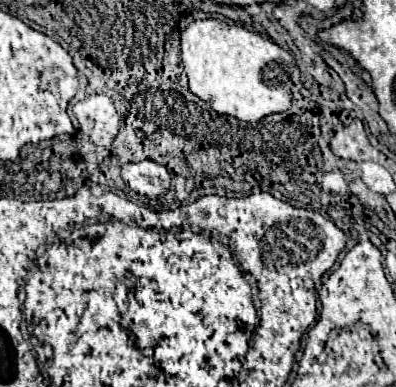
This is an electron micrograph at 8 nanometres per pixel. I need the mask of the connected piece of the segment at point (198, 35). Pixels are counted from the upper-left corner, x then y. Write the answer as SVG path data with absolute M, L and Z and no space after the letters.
M202 19L190 23L182 33L180 57L190 81L190 91L216 113L252 123L290 109L292 81L286 63L294 63L294 57L270 37L220 19Z

